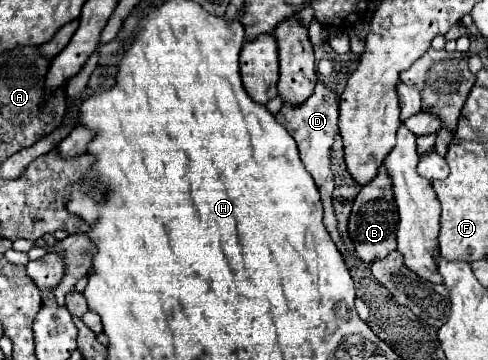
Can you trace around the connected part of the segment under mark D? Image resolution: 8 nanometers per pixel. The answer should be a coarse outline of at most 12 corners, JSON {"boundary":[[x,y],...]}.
{"boundary":[[324,83],[276,121],[294,137],[300,161],[320,191],[324,225],[344,251],[332,209],[330,151],[338,101]]}

